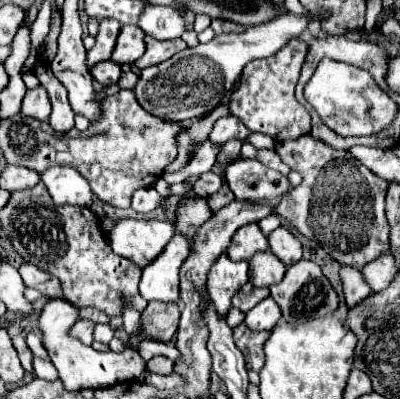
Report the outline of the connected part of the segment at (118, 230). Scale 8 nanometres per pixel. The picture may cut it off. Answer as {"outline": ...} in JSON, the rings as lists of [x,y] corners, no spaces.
{"outline":[[[120,219],[110,233],[110,247],[116,255],[130,259],[144,269],[174,235],[170,221],[146,221],[146,219]]]}

